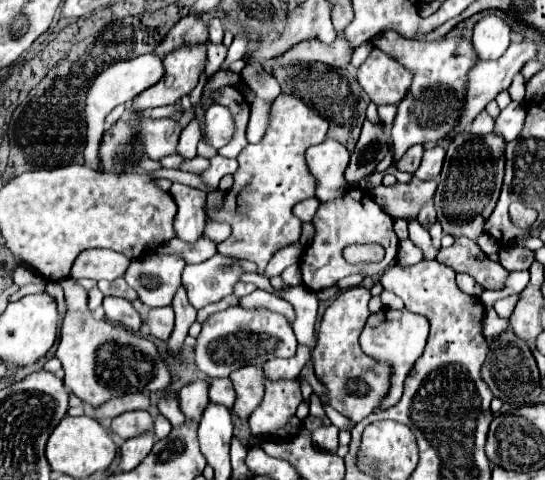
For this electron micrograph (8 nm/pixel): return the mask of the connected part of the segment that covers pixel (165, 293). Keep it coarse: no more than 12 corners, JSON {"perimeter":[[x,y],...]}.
{"perimeter":[[133,258],[125,280],[150,308],[169,306],[185,260]]}

